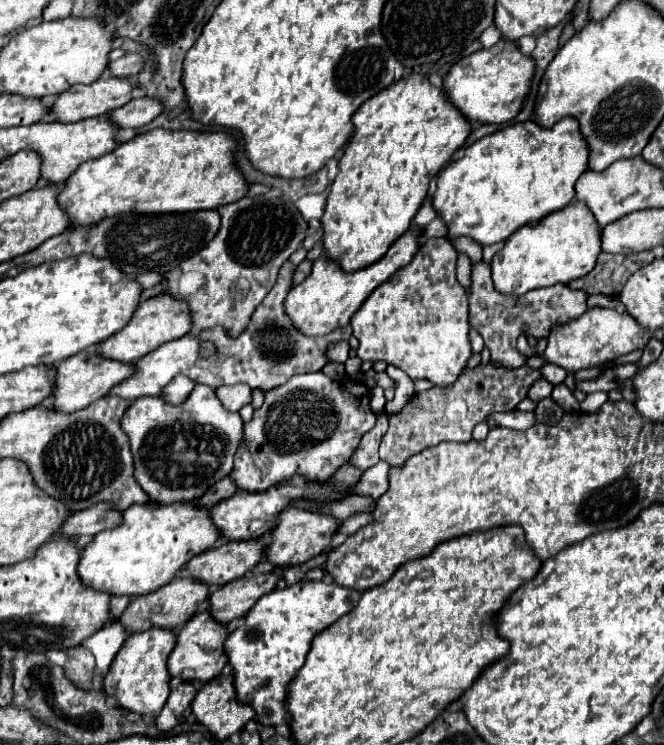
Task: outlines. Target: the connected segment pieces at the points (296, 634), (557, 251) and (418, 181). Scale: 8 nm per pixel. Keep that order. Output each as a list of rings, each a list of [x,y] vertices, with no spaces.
[[[300,581],[286,589],[274,589],[260,597],[260,601],[246,615],[246,625],[238,627],[226,639],[226,653],[234,669],[234,685],[238,691],[238,701],[256,709],[256,721],[260,725],[290,725],[290,713],[286,709],[288,685],[300,671],[310,651],[316,633],[322,633],[328,625],[338,621],[342,615],[352,611],[360,599],[358,591],[340,587],[334,581]]]
[[[572,201],[570,205],[566,205],[560,211],[550,213],[548,217],[544,217],[536,227],[522,227],[516,233],[512,233],[506,241],[506,247],[494,255],[492,259],[492,279],[494,279],[494,287],[500,293],[506,295],[524,295],[532,289],[540,289],[540,287],[552,287],[556,283],[568,285],[572,279],[580,279],[584,275],[588,275],[588,271],[592,271],[592,267],[596,265],[596,259],[600,255],[600,225],[596,223],[596,219],[592,219],[592,211],[588,211],[588,207],[584,207],[584,203],[580,201]]]
[[[412,73],[376,93],[354,113],[352,123],[356,133],[338,161],[340,171],[330,185],[326,211],[322,215],[324,255],[336,259],[344,271],[358,271],[376,263],[388,247],[410,229],[410,221],[428,193],[430,179],[450,161],[454,151],[460,149],[470,135],[468,119],[444,99],[442,87],[434,87],[422,73]]]

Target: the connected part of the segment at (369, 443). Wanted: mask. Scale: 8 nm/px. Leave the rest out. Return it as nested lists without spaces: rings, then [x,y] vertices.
[[[380,415],[378,421],[376,421],[376,427],[370,429],[370,431],[362,437],[362,441],[360,441],[356,453],[352,455],[350,463],[356,465],[356,467],[360,467],[362,471],[368,469],[368,467],[372,467],[372,465],[376,465],[376,463],[380,461],[380,459],[378,459],[380,439],[384,437],[386,429],[388,429],[388,419],[386,419],[386,415]]]

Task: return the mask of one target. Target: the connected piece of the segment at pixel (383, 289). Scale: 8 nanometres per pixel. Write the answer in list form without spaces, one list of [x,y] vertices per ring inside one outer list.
[[[428,239],[410,265],[396,271],[386,283],[372,291],[352,317],[354,337],[360,341],[358,357],[362,361],[386,361],[400,367],[412,379],[428,379],[434,385],[452,385],[466,367],[470,351],[468,293],[456,279],[456,249],[448,239]]]

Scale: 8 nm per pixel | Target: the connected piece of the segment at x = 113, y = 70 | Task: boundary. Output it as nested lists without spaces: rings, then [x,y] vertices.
[[[128,53],[108,65],[110,75],[114,77],[130,77],[134,79],[144,69],[144,59],[138,53]]]

